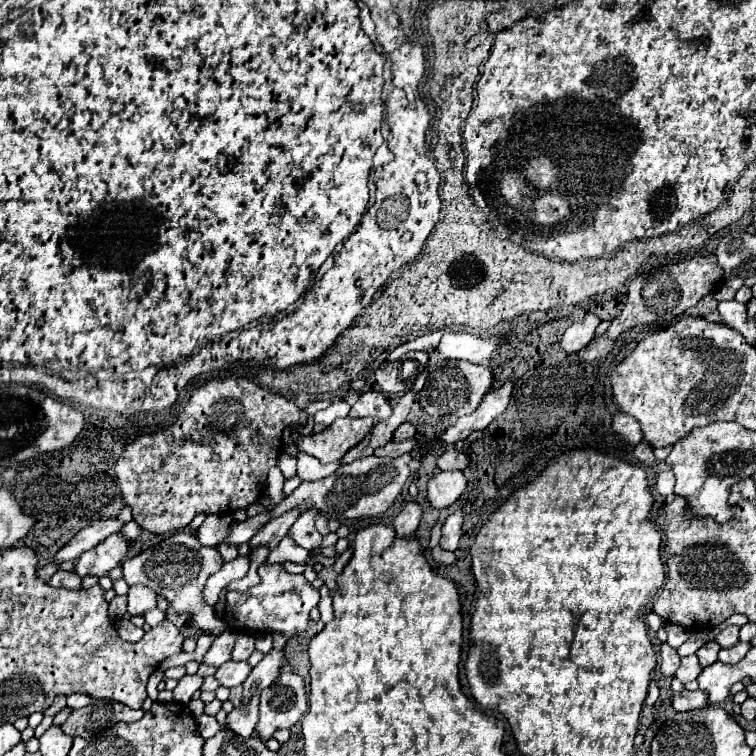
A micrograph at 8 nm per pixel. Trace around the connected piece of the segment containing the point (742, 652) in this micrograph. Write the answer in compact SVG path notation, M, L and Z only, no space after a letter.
M740 642L740 644L736 644L736 646L728 648L728 650L720 650L718 662L722 662L722 664L738 664L746 656L746 652L750 648L752 648L750 642Z

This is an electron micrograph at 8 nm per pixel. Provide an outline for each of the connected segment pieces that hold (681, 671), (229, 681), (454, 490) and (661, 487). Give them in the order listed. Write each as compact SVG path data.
M692 654L692 656L686 656L686 658L682 658L682 662L680 662L680 668L676 670L674 678L678 678L682 684L686 684L686 682L692 682L692 680L696 680L700 672L702 672L702 668L700 668L700 664L698 664L698 658Z
M230 660L228 664L222 664L216 670L214 678L220 682L220 686L226 686L226 688L231 689L236 688L236 686L242 686L244 680L248 678L248 674L250 674L248 662L234 662L234 660Z
M438 472L428 482L428 500L436 510L452 506L468 488L464 472Z
M658 472L656 474L656 490L662 494L662 496L672 496L674 488L674 480L672 480L672 472Z

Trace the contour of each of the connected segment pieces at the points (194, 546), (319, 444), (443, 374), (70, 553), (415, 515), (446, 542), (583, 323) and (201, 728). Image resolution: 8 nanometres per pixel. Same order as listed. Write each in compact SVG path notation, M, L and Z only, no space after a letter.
M176 532L176 534L168 536L166 540L162 540L158 546L148 548L134 558L128 558L122 564L122 570L124 570L124 580L130 586L134 586L134 584L148 586L156 594L164 596L174 610L192 614L192 620L198 628L220 634L226 630L226 626L216 618L214 608L204 602L204 586L206 586L208 576L218 572L222 568L222 564L224 564L224 560L216 548L202 546L196 540L196 536L190 532L188 534Z
M340 418L334 420L326 430L312 436L298 436L296 446L300 452L306 452L318 458L322 464L342 460L342 456L360 444L364 436L372 430L372 418Z
M440 360L428 366L426 384L420 390L420 404L434 418L448 416L448 414L454 414L456 417L470 415L472 410L480 406L482 398L492 388L492 382L494 382L494 376L486 366L468 364L464 360Z
M110 518L110 520L100 520L92 526L86 526L82 528L68 546L64 546L58 554L56 554L56 562L66 562L66 560L72 560L72 558L80 558L82 552L98 546L104 538L108 538L110 534L114 532L120 532L124 526L124 522L120 522L118 518Z
M406 502L402 512L394 518L394 528L396 528L396 534L398 536L410 536L416 532L418 524L420 524L420 518L422 518L422 508L418 502Z
M456 510L446 518L444 528L442 528L442 540L440 540L440 546L444 550L456 550L458 548L458 540L462 536L462 522L464 522L462 510Z
M588 314L584 320L578 320L574 322L560 338L560 348L568 354L574 354L578 352L580 348L584 348L592 336L594 336L594 330L596 326L600 324L600 318L594 316L594 314Z
M202 714L196 721L198 722L198 731L205 740L211 738L222 729L221 725L213 716Z

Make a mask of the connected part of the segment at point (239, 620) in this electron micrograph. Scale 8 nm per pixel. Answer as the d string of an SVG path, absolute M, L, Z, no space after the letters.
M260 564L260 584L246 592L228 592L226 626L248 634L282 634L284 638L300 636L310 624L310 610L318 606L320 592L310 586L302 574L290 574L282 564Z

